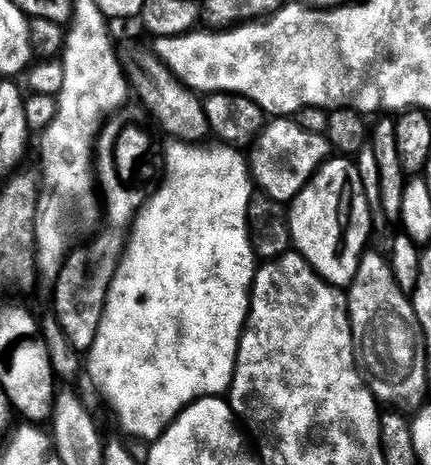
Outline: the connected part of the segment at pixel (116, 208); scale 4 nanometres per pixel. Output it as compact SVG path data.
M111 120L104 125L103 130L99 133L97 143L97 153L95 155L95 164L97 167L97 182L101 187L102 197L105 199L105 222L111 230L104 229L102 233L94 239L92 246L88 244L80 245L74 249L67 257L67 262L61 268L61 272L57 276L53 287L55 293L55 310L53 317L61 324L61 328L65 332L67 342L74 350L80 352L90 351L93 340L99 331L99 325L103 319L103 309L107 303L107 293L111 287L111 281L115 278L115 273L119 267L120 260L123 259L123 252L129 237L129 223L134 215L143 209L145 201L144 195L139 195L139 190L135 186L131 186L131 177L135 174L135 165L142 160L147 154L147 149L151 146L151 138L139 126L134 126L131 122L115 122L119 120Z

